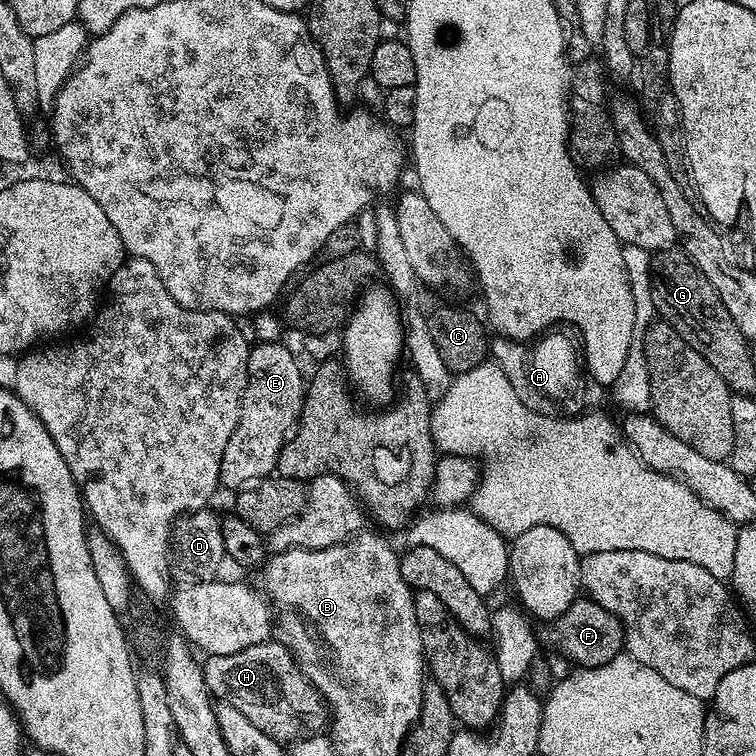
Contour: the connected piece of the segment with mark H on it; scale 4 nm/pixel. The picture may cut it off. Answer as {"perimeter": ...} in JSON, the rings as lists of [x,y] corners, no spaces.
{"perimeter":[[[269,638],[258,646],[246,646],[238,654],[208,656],[202,667],[204,681],[213,697],[221,704],[234,706],[276,741],[288,742],[303,732],[323,733],[329,723],[328,702],[321,698],[306,674],[302,674],[292,652],[279,639]]]}

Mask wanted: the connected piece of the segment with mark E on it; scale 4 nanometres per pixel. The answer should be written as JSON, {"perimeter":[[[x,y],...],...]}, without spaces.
{"perimeter":[[[260,342],[248,353],[248,385],[242,398],[238,426],[234,426],[234,434],[230,434],[230,442],[226,442],[226,450],[222,454],[220,482],[226,489],[239,490],[249,487],[277,471],[276,463],[285,440],[295,429],[300,411],[304,405],[306,376],[300,373],[300,364],[296,356],[284,345],[284,342]]]}

